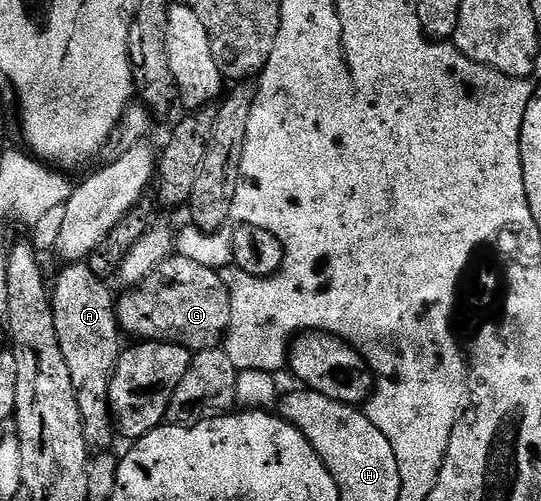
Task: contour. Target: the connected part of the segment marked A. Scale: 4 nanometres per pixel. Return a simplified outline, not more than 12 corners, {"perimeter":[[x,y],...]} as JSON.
{"perimeter":[[74,261],[52,283],[54,324],[84,437],[110,449],[124,350],[115,292]]}

